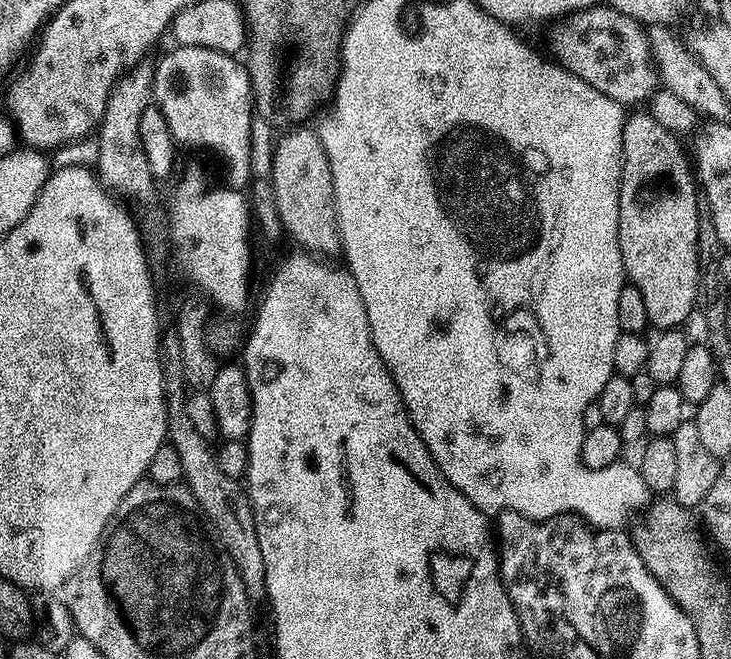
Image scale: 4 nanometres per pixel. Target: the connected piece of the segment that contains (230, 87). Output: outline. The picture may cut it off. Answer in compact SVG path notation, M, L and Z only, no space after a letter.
M176 46L173 49L173 52L166 53L160 61L155 61L152 73L154 104L162 110L162 118L166 118L170 134L177 145L205 148L206 151L220 156L230 179L247 181L253 175L252 120L254 121L252 79L248 76L247 67L241 61L239 64L235 55L206 50L202 46Z

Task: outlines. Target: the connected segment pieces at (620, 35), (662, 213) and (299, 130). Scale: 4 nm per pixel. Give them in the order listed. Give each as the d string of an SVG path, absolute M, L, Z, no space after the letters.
M597 3L594 8L582 8L579 12L571 12L551 25L552 33L548 36L548 48L551 59L560 64L570 74L582 78L586 86L594 86L606 98L614 98L614 102L625 106L640 106L651 97L658 87L656 64L652 61L652 51L648 42L645 25L638 23L626 14L618 14L607 3Z
M636 110L624 121L622 130L622 166L620 167L620 213L618 214L618 242L622 250L622 262L627 279L638 290L642 290L642 298L646 301L646 314L648 323L653 329L663 330L665 328L680 328L688 320L688 315L693 315L696 307L696 283L700 267L698 266L698 184L694 179L694 168L690 163L690 156L684 153L681 141L666 126L658 123L647 110Z
M293 126L281 136L284 137L272 152L270 172L281 226L303 251L320 258L332 258L335 252L337 255L341 251L340 227L336 221L334 182L326 150L312 126Z

